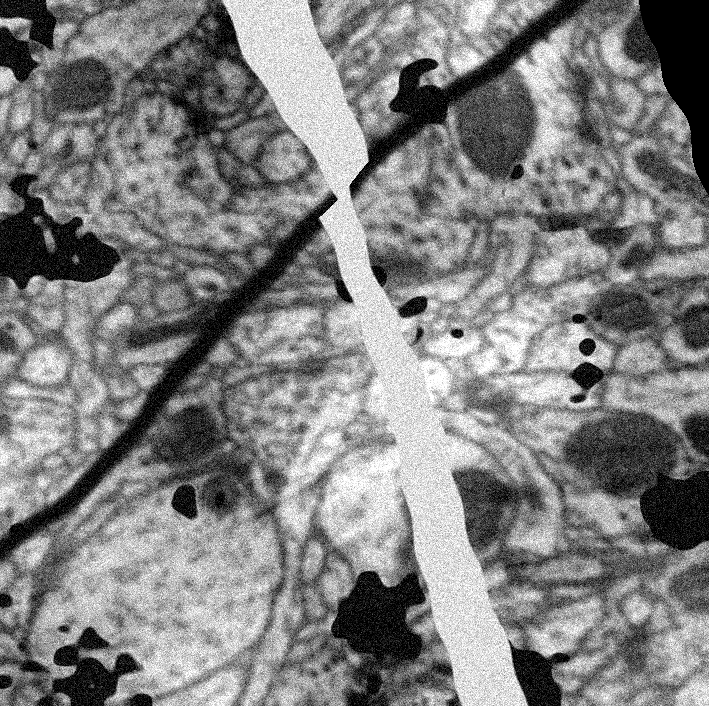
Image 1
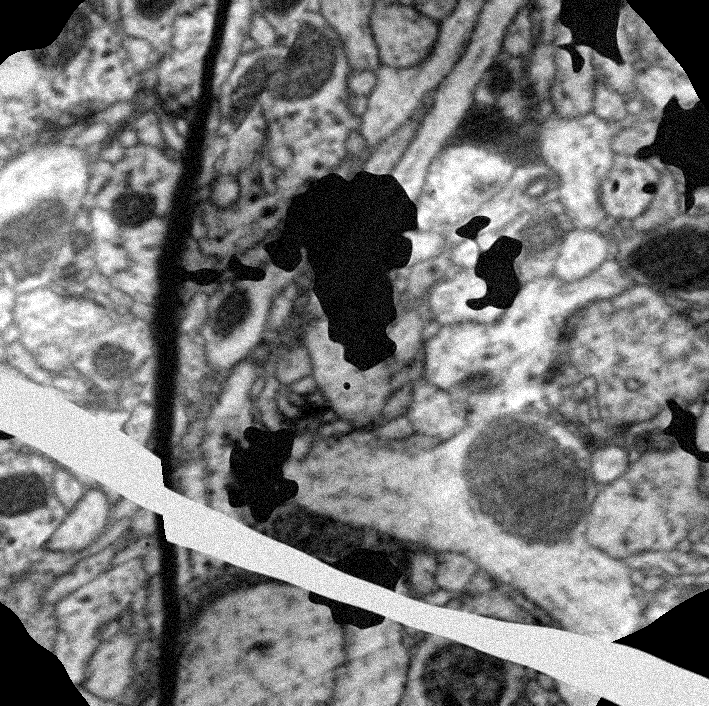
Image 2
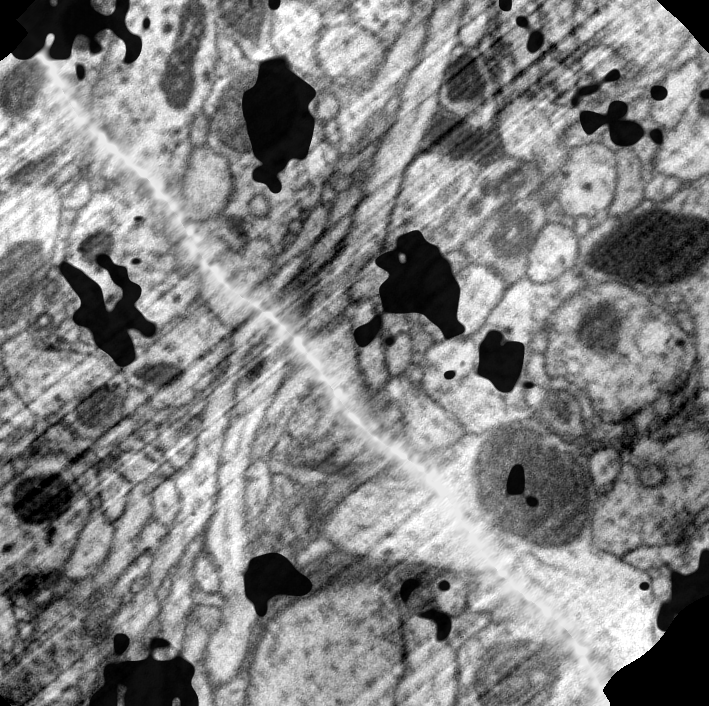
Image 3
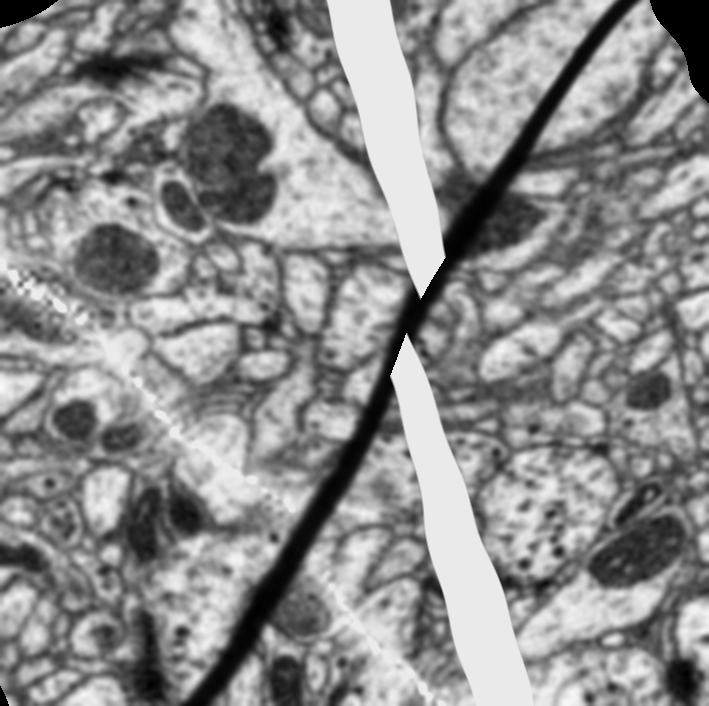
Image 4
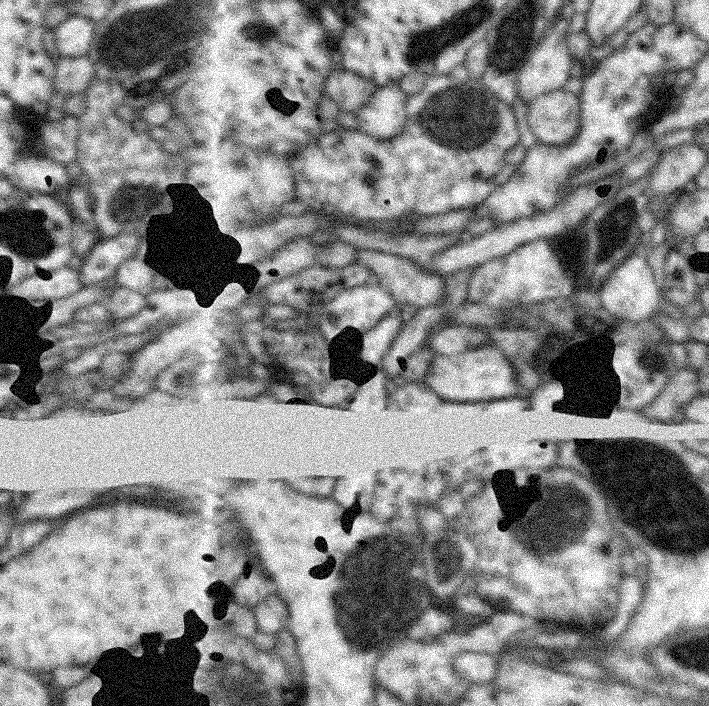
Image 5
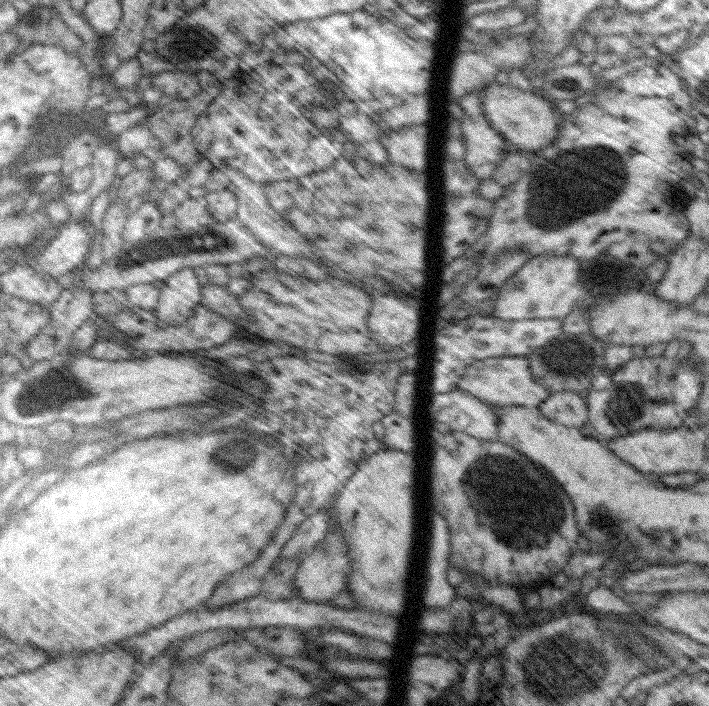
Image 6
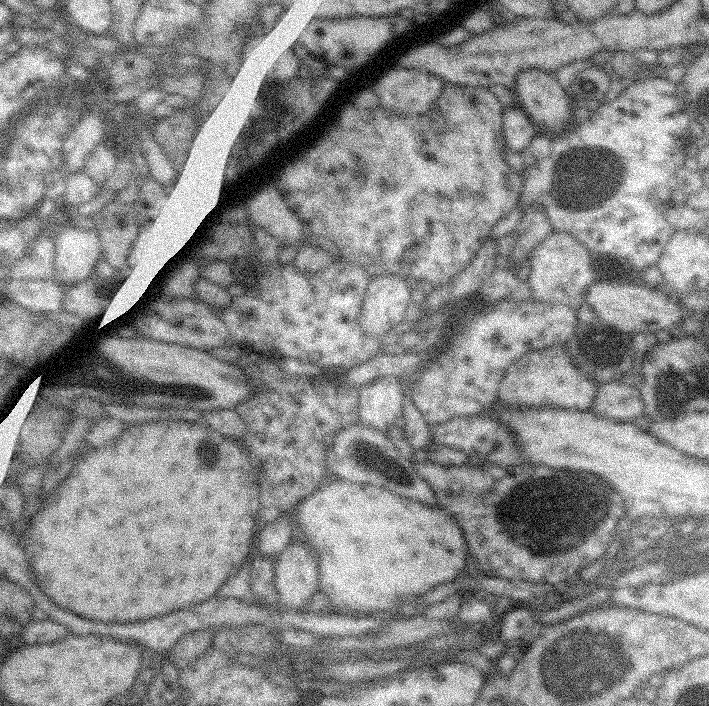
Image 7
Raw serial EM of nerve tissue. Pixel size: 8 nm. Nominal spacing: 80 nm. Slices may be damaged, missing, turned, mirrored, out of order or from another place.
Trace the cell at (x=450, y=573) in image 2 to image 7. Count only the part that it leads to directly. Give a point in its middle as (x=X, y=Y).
(x=295, y=573)

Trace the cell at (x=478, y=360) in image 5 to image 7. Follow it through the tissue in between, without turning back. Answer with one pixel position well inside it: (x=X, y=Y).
(x=543, y=380)

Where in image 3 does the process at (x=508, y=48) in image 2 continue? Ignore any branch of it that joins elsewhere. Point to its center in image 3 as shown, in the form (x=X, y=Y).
(x=475, y=23)

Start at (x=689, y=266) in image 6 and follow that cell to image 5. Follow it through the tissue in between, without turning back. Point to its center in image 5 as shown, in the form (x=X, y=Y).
(x=630, y=295)

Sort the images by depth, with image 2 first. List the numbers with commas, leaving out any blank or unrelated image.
2, 3, 5, 4, 1, 6, 7

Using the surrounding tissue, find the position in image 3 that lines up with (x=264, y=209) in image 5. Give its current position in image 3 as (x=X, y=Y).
(x=212, y=363)

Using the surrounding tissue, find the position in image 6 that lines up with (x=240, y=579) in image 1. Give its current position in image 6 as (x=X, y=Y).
(x=198, y=545)

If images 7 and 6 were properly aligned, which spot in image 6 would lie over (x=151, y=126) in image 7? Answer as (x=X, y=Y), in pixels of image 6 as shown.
(x=153, y=118)

